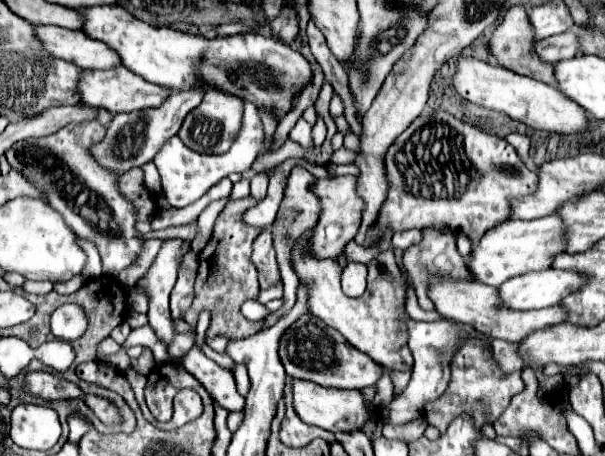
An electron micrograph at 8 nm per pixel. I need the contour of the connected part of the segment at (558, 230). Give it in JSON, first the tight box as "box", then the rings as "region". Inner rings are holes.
{"box":[466,214,564,286],"region":[[[552,214],[538,220],[506,220],[500,226],[488,230],[478,244],[472,244],[466,266],[470,274],[488,286],[500,286],[508,278],[550,268],[550,262],[556,254],[564,252],[564,224]]]}

